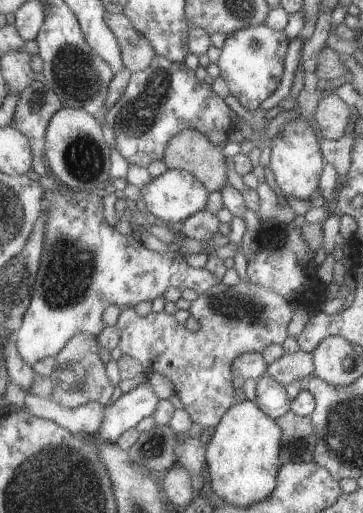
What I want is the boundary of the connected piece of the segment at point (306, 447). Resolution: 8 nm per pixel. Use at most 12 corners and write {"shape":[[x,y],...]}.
{"shape":[[287,411],[281,431],[280,465],[311,461],[316,436],[309,417]]}

